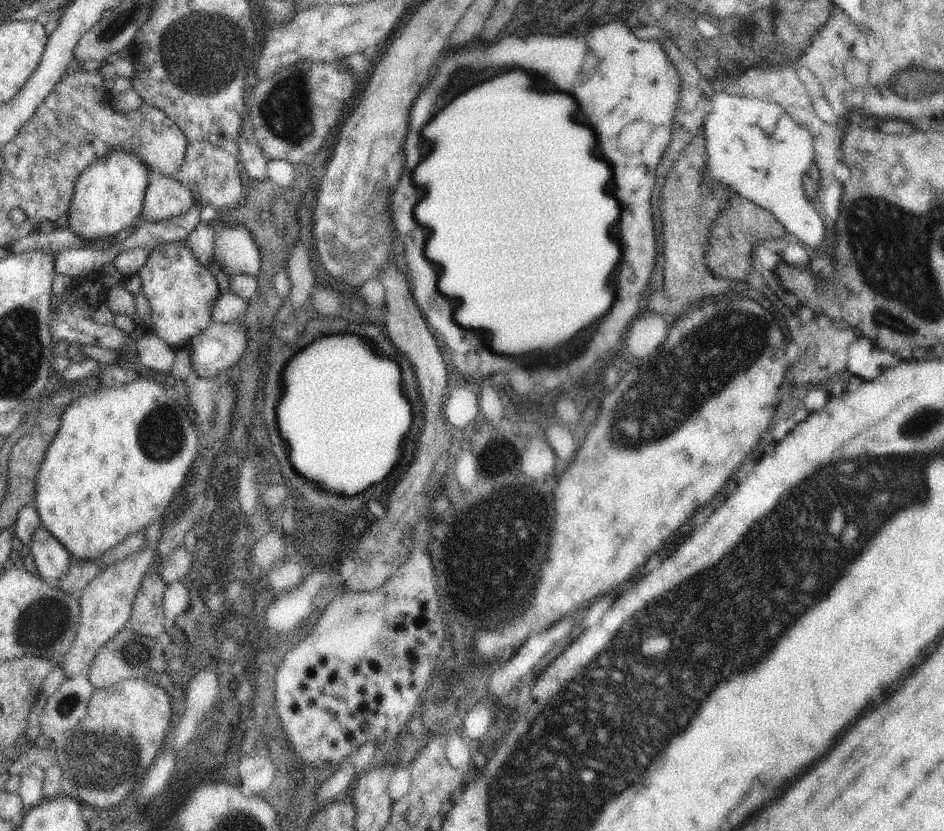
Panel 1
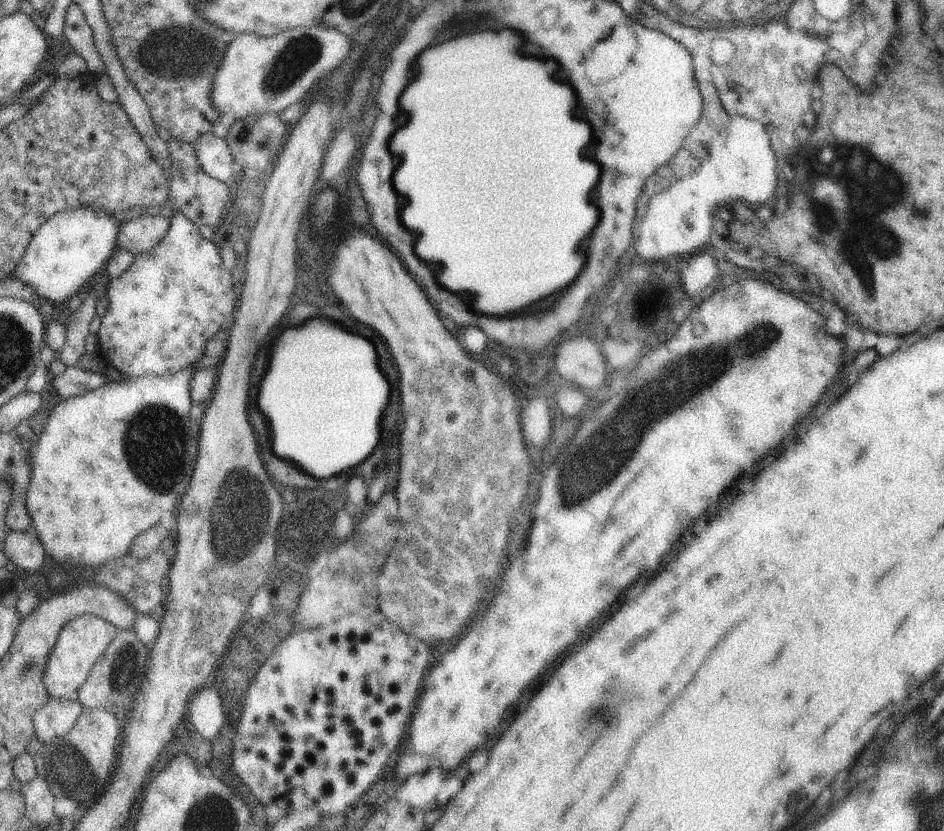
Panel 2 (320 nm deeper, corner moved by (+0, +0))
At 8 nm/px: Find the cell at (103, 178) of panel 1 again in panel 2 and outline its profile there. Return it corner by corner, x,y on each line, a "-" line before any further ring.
78,206
60,211
36,231
13,274
36,292
39,303
50,300
56,308
61,308
73,295
86,290
93,276
106,266
116,249
119,228
119,222
102,208

